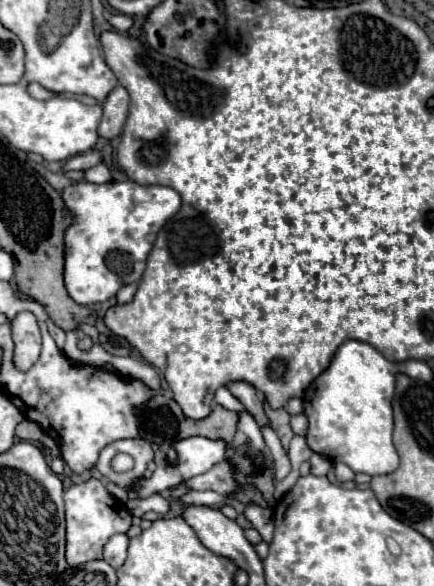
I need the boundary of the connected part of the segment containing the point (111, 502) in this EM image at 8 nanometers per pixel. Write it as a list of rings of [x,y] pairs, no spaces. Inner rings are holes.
[[[88,479],[80,485],[72,485],[64,493],[66,503],[66,561],[70,567],[78,567],[88,561],[102,559],[102,547],[116,533],[126,533],[132,525],[132,515],[124,503],[114,499],[102,481]]]

